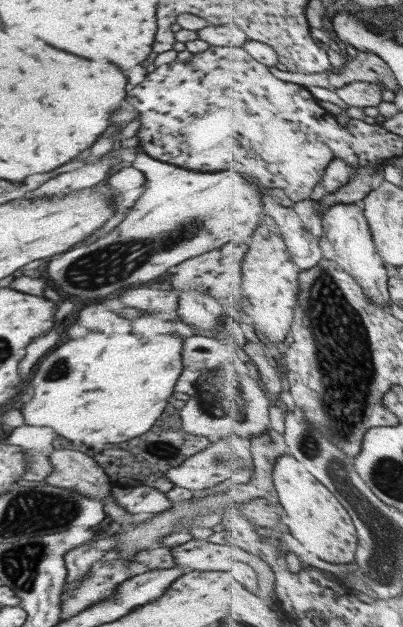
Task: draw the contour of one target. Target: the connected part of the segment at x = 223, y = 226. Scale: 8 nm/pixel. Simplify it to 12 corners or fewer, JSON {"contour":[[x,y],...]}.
{"contour":[[130,158],[144,192],[102,238],[48,264],[108,298],[251,243],[264,196],[241,172]]}

